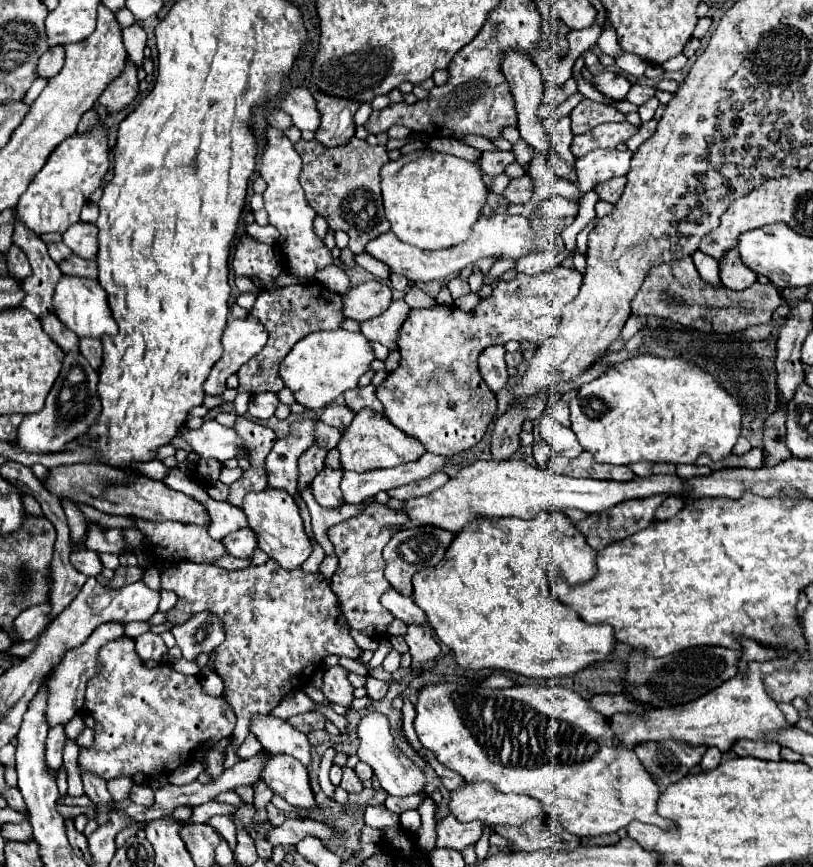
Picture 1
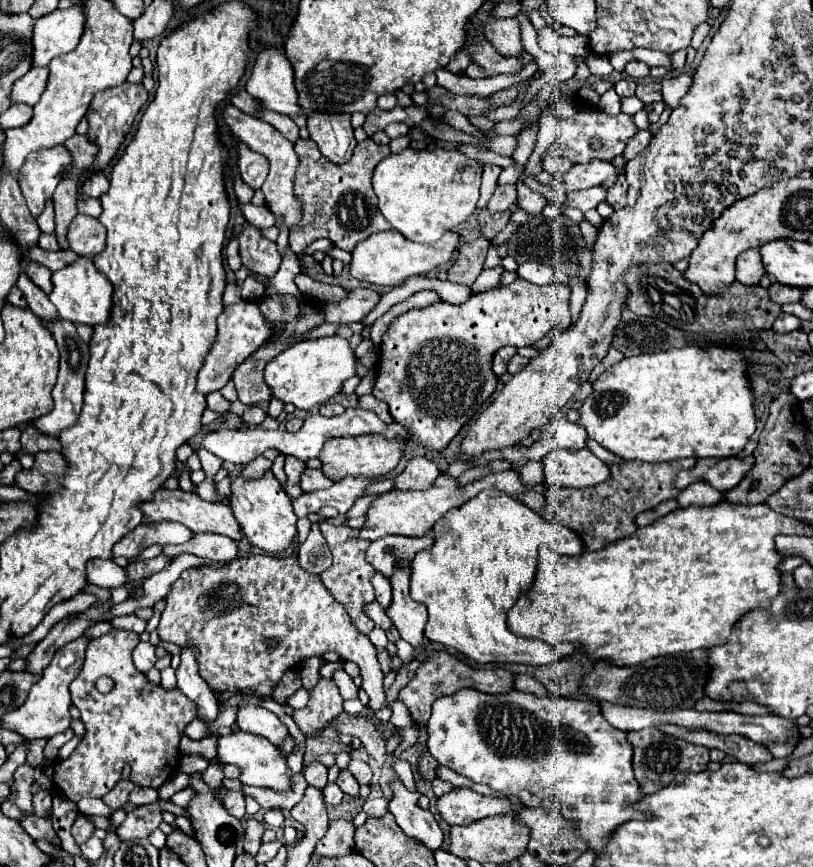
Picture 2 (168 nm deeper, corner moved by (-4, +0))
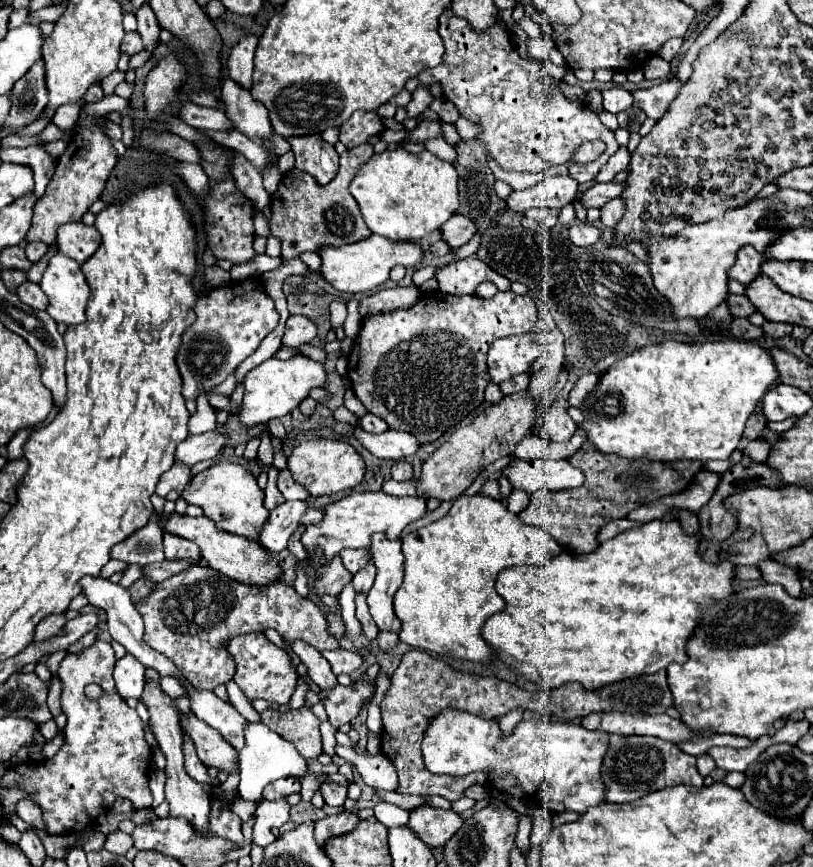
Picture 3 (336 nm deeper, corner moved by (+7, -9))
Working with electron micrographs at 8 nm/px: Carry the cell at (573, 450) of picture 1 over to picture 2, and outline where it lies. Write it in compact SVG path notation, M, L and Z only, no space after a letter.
M567 416L551 418L551 422L545 426L545 430L557 440L557 446L565 448L565 450L581 450L587 440L585 428L579 426L577 422L569 422Z

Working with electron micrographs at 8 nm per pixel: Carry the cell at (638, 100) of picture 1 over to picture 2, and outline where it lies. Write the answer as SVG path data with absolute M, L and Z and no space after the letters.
M659 82L639 84L637 86L637 98L643 100L643 104L651 104L651 102L661 100L661 84Z

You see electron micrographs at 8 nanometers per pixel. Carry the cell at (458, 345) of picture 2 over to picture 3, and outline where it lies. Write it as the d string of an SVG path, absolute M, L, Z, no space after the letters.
M432 291L432 293L422 293L418 303L406 311L392 311L392 313L386 313L386 315L372 315L370 319L364 319L362 321L362 329L356 337L356 345L348 357L348 377L352 381L352 387L354 387L354 393L356 397L364 403L364 407L378 415L380 419L384 419L388 423L390 429L398 429L398 431L408 431L412 433L422 445L424 443L432 443L436 439L442 437L444 431L448 431L450 427L454 427L456 423L460 423L464 419L464 415L472 413L482 401L484 401L484 387L488 385L490 381L490 375L488 375L488 369L486 369L486 353L488 353L488 347L492 345L492 341L500 339L500 337L510 337L510 335L522 335L522 333L530 333L534 331L536 327L536 321L538 321L538 307L534 303L532 297L528 295L516 295L512 291L498 291L494 297L490 299L482 299L482 297L476 297L476 295L462 295L462 297L454 297L454 295L446 295L446 293L440 293L440 291Z

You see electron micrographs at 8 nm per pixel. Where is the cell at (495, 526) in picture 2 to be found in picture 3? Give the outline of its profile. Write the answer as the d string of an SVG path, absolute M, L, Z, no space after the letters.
M460 495L442 519L408 533L402 541L406 575L394 595L394 611L402 619L400 641L426 653L474 663L498 659L482 639L482 625L504 607L494 587L498 573L514 565L546 565L562 553L546 531L524 525L504 503L486 495Z

